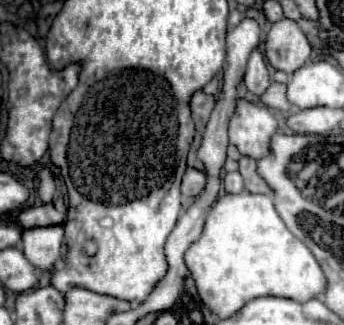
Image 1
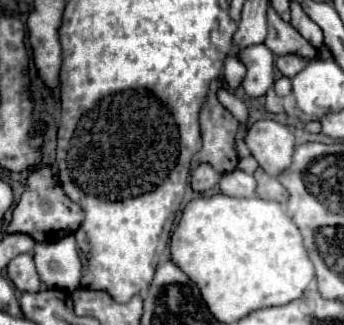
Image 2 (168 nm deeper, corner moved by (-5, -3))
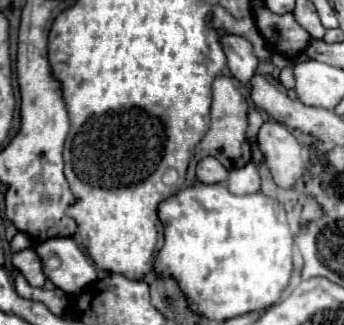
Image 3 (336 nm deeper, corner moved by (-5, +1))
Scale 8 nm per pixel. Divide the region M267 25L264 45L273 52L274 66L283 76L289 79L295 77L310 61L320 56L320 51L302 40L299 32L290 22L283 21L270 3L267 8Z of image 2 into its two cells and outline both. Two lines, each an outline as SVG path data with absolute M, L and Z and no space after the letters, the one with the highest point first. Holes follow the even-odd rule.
M270 3L267 8L267 25L268 30L264 45L267 45L275 57L301 54L301 57L313 60L320 56L320 51L315 50L305 40L302 40L299 32L291 26L290 22L283 21Z
M286 54L276 56L274 60L274 66L285 77L295 77L297 73L307 66L312 61L309 58L301 57L301 54Z

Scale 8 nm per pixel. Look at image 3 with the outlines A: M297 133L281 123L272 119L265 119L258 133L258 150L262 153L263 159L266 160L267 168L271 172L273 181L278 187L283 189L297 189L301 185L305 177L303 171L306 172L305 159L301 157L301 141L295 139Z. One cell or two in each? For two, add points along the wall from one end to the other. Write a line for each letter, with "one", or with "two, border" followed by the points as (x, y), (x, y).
A: one

